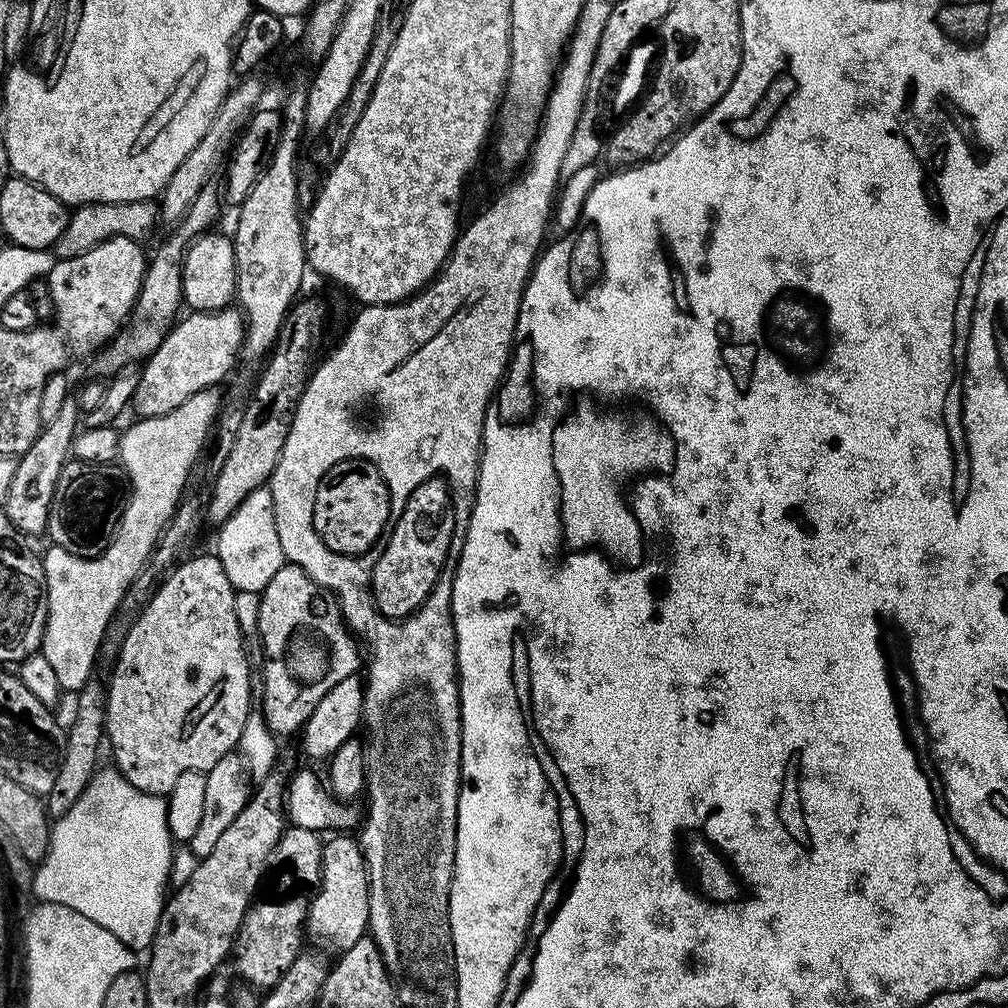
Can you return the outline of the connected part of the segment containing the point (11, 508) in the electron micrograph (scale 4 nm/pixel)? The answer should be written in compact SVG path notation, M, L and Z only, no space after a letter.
M70 398L58 410L57 416L41 427L38 438L16 460L14 482L10 482L8 496L2 502L2 510L16 527L17 533L24 536L43 537L48 531L50 502L54 498L54 486L58 486L58 474L72 456L72 441L76 439L78 425L82 420L82 409L75 399Z

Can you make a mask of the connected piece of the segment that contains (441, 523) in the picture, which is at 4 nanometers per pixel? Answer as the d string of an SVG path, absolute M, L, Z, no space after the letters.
M432 477L414 488L407 496L403 509L397 513L391 530L392 534L390 538L388 536L385 539L387 542L383 543L380 556L372 570L370 587L378 612L387 619L396 622L407 619L419 611L425 598L432 592L437 576L452 550L450 546L456 533L456 515L453 512L451 493L448 491L448 485L443 477Z

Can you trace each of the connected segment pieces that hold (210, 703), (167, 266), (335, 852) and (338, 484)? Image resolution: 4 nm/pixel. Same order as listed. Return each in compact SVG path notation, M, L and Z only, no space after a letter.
M216 554L200 556L181 563L172 575L156 589L151 600L140 612L129 632L124 635L120 651L114 657L112 681L106 684L106 740L112 743L112 756L116 759L115 771L124 775L126 782L149 796L163 797L178 782L178 777L187 772L208 773L223 756L229 755L239 745L242 730L248 721L252 704L252 672L248 669L248 656L244 653L244 632L240 629L240 616L236 613L237 589L227 581L222 562Z
M215 183L204 187L202 194L198 194L198 198L194 200L194 206L190 206L190 210L184 216L184 221L175 225L173 232L176 233L153 256L151 253L144 269L144 281L136 299L134 316L136 322L128 332L128 341L97 358L96 372L98 375L112 378L121 370L131 369L136 366L134 364L139 365L141 362L147 361L148 357L154 354L154 350L158 350L158 346L162 346L162 342L177 323L178 317L181 315L180 308L182 309L184 304L184 291L182 290L184 253L188 251L189 244L197 236L204 235L215 225L212 223L220 216L220 200L222 204L222 196Z
M332 834L323 841L321 874L316 890L316 897L313 895L308 905L307 935L335 950L349 948L354 942L365 939L370 914L370 886L364 851L355 835Z
M350 458L336 463L322 476L322 482L315 492L312 525L330 550L358 556L379 543L392 513L388 484L382 479L378 468L366 459Z

